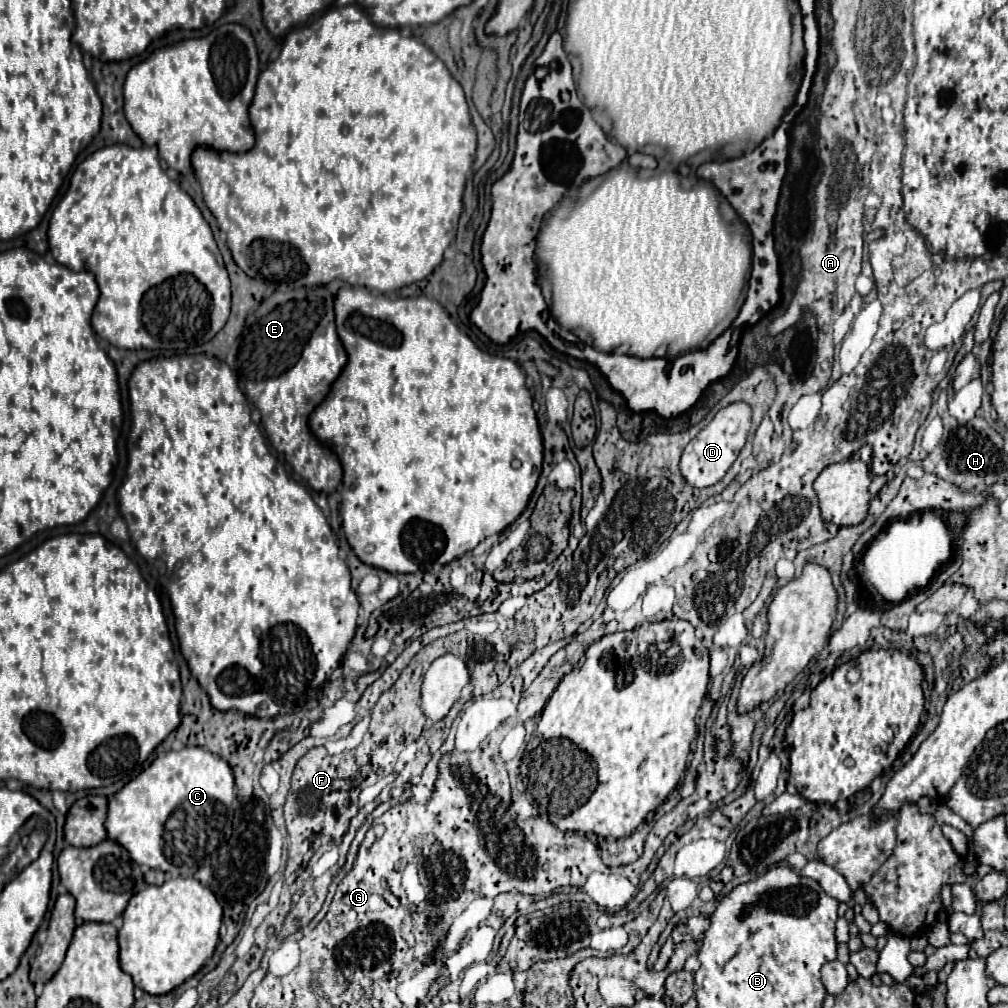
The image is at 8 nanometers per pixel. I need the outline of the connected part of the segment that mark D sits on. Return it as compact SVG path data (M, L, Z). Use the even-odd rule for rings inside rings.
M732 402L726 408L722 408L712 418L712 422L688 442L688 446L682 452L680 470L686 482L692 484L694 488L706 488L720 482L728 472L728 468L734 464L742 446L746 444L750 422L752 422L752 410L750 406L746 406L746 402Z

